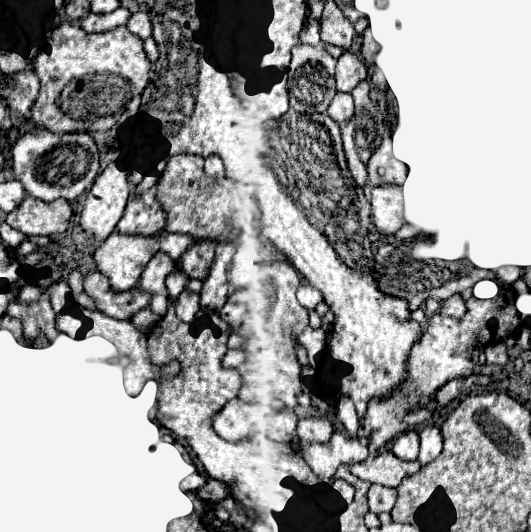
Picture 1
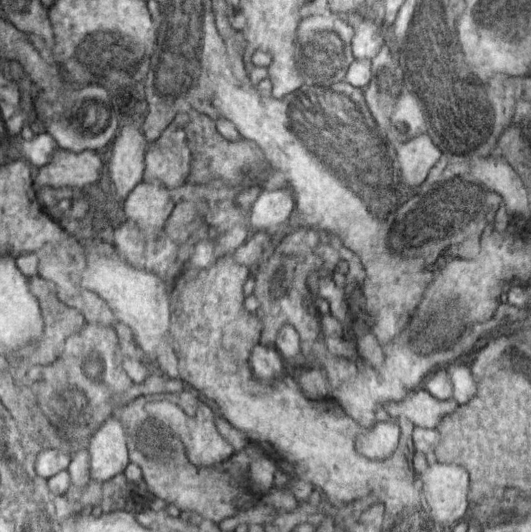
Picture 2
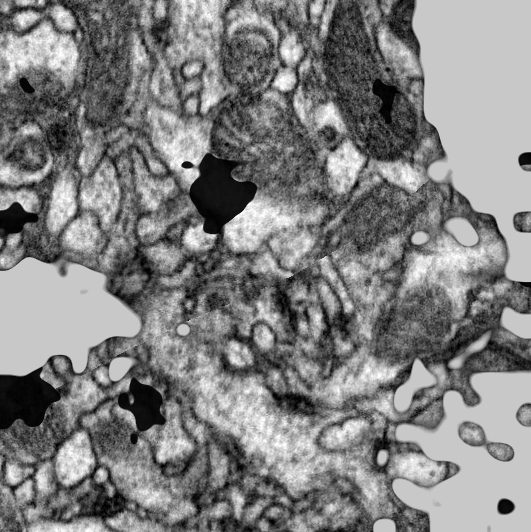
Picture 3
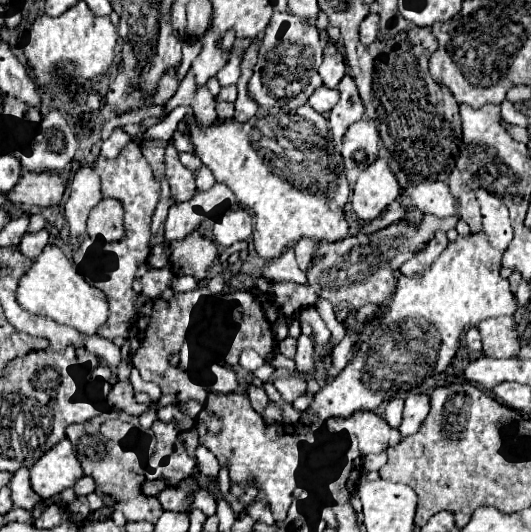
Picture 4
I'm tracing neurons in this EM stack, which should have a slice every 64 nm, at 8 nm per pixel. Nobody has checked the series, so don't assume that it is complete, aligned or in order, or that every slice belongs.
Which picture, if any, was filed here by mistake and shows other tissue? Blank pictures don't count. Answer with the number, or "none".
none

